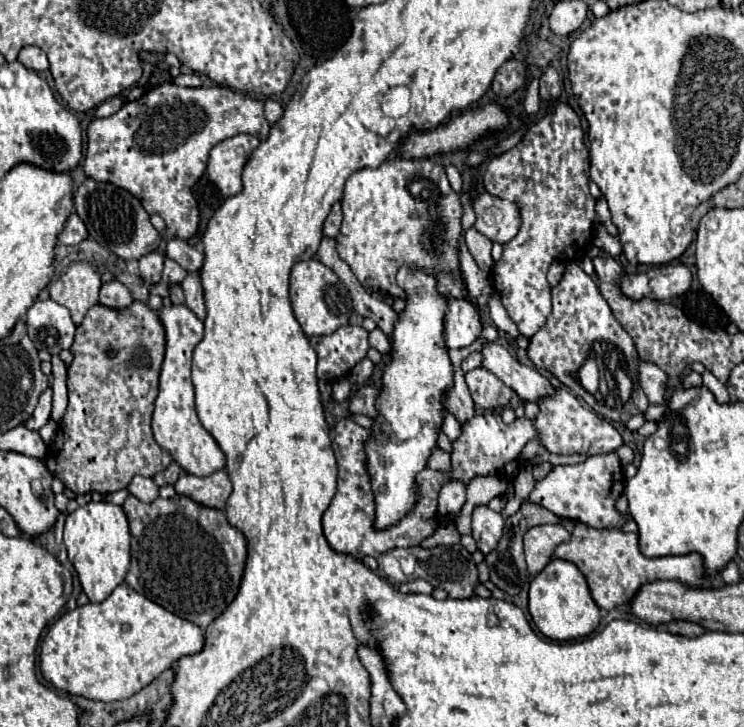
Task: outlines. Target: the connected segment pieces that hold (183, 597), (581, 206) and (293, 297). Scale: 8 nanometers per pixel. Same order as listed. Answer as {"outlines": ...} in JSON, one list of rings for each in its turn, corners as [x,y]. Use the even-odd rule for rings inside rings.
{"outlines":[[[[128,495],[122,509],[126,511],[132,533],[132,567],[126,573],[126,583],[134,591],[144,593],[148,599],[162,605],[164,609],[206,629],[208,623],[214,621],[236,597],[246,561],[244,535],[232,525],[228,525],[224,511],[198,505],[184,495],[174,495],[172,499],[158,497],[152,503],[144,503],[134,495]]],[[[558,103],[554,113],[536,121],[522,141],[494,157],[484,173],[484,189],[516,205],[520,215],[518,235],[504,245],[502,259],[494,263],[492,285],[524,337],[532,337],[552,311],[546,281],[552,261],[582,261],[594,239],[594,197],[588,189],[590,159],[580,117],[572,107]]],[[[318,259],[298,261],[292,267],[292,273],[290,273],[290,301],[292,301],[294,315],[296,315],[302,331],[308,337],[334,333],[338,327],[348,323],[348,319],[354,311],[346,285],[338,279],[338,275],[330,267],[326,267]]]]}

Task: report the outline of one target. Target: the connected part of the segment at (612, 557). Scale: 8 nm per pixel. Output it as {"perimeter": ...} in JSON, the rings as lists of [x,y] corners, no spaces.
{"perimeter":[[[578,523],[572,531],[572,539],[558,545],[554,557],[574,563],[584,573],[592,599],[600,609],[606,611],[612,607],[630,605],[640,587],[652,581],[678,581],[686,587],[714,587],[714,579],[706,575],[702,555],[688,553],[680,557],[648,559],[638,549],[638,535],[624,533],[620,529],[594,529]]]}

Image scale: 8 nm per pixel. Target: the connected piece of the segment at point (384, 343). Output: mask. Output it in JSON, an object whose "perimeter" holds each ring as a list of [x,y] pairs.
{"perimeter":[[[374,329],[372,333],[370,333],[370,345],[376,349],[376,351],[380,351],[382,355],[390,355],[390,343],[388,343],[388,339],[386,339],[386,335],[380,331],[380,329]]]}

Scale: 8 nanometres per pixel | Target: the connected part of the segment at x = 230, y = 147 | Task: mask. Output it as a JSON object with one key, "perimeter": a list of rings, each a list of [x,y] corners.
{"perimeter":[[[234,135],[212,147],[206,175],[224,197],[232,197],[242,191],[242,167],[258,143],[260,141],[254,135]]]}

